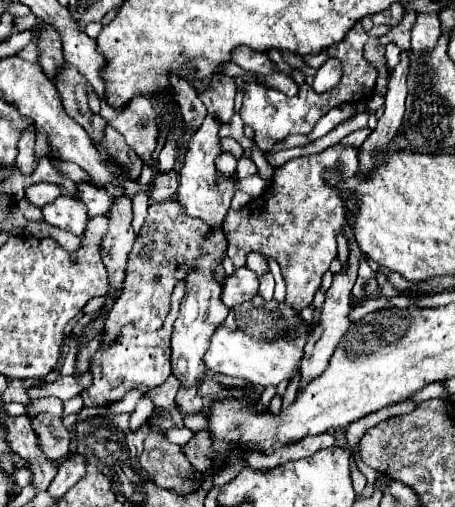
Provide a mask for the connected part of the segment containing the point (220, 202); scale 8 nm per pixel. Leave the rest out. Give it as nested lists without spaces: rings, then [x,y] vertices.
[[[209,114],[205,118],[205,122],[201,124],[201,128],[193,134],[191,142],[189,142],[189,148],[187,148],[187,154],[185,154],[185,162],[183,162],[183,168],[181,168],[181,178],[179,178],[179,190],[177,190],[177,200],[181,204],[185,204],[185,210],[189,216],[193,218],[201,218],[205,220],[213,230],[217,230],[227,212],[229,212],[229,204],[231,204],[231,198],[235,194],[235,190],[239,189],[247,190],[250,197],[261,196],[265,188],[265,180],[261,179],[257,175],[245,178],[241,181],[240,186],[235,185],[233,180],[227,180],[223,176],[219,176],[215,172],[215,158],[221,154],[221,148],[219,148],[219,128],[221,128],[221,122]]]

